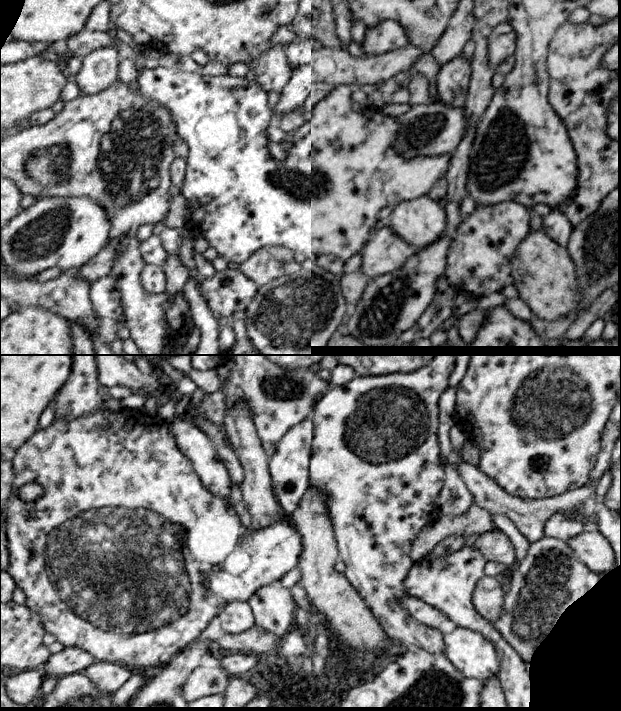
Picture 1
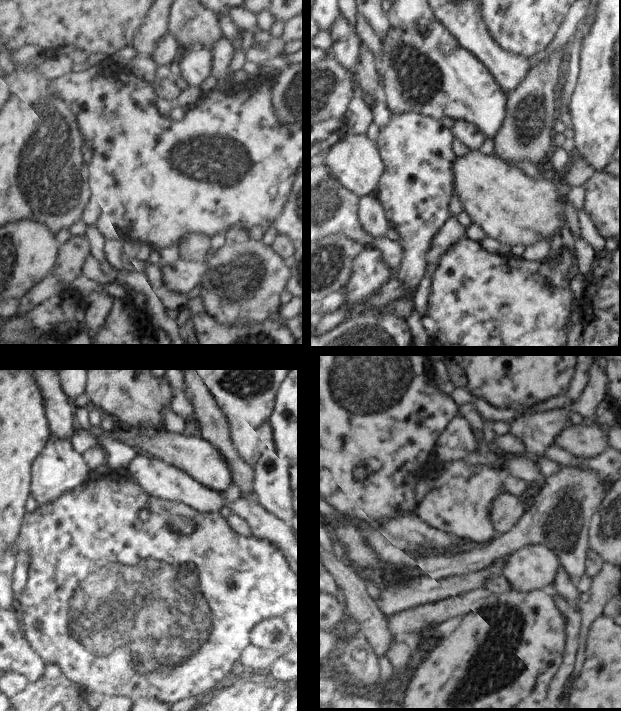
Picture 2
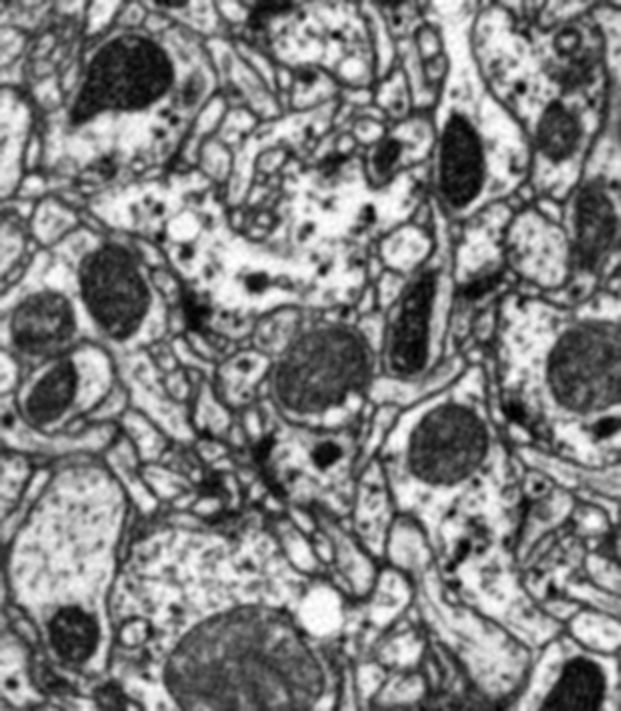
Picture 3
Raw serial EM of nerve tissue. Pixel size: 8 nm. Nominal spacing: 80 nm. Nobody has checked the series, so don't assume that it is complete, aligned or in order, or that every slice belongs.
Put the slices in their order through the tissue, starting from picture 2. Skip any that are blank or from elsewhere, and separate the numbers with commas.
2, 1, 3

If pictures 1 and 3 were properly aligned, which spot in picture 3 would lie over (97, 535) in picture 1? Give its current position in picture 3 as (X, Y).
(212, 649)

